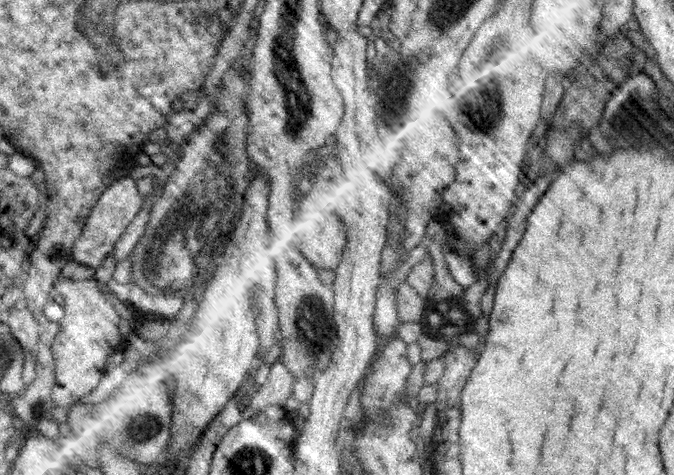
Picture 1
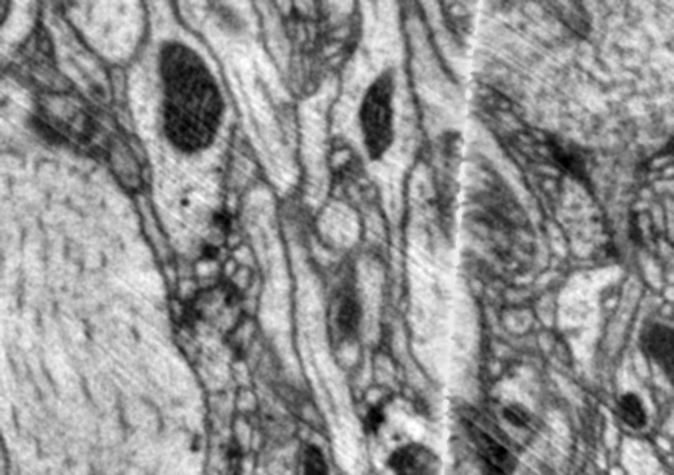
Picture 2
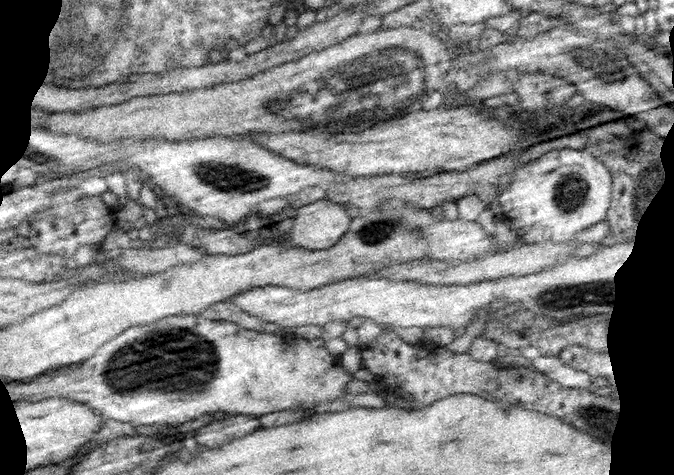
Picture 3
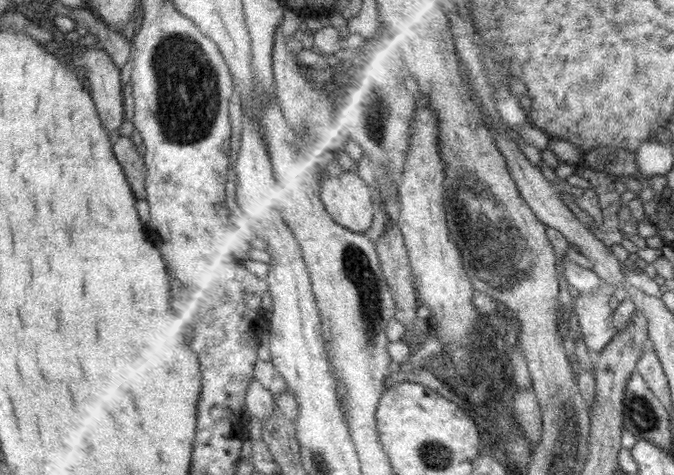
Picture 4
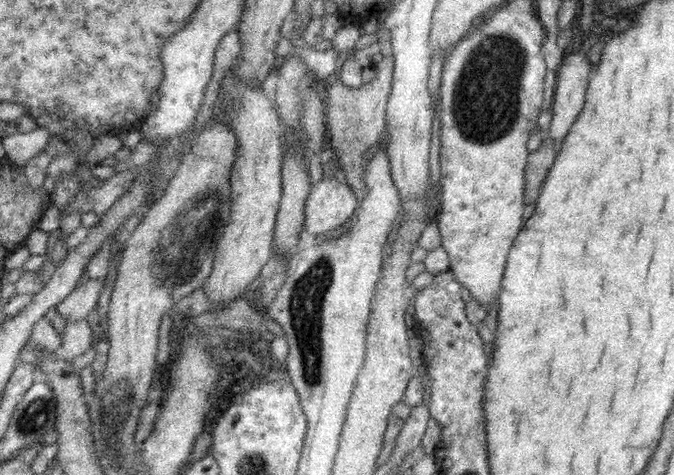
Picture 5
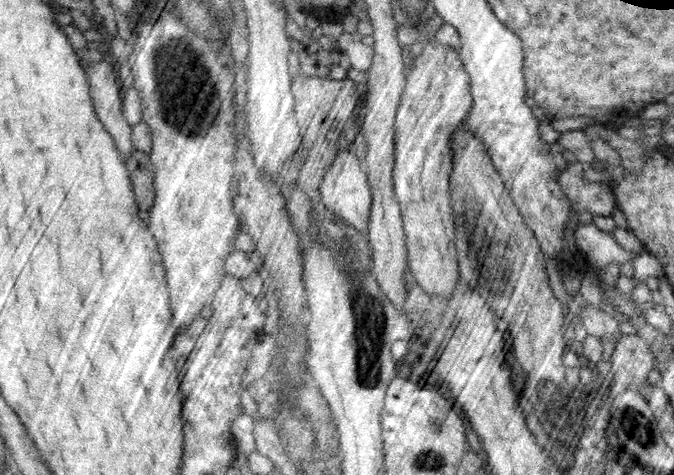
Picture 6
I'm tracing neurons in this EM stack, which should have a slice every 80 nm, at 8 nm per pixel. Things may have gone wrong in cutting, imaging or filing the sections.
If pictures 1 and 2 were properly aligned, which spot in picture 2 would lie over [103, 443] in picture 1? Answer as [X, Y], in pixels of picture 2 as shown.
[562, 435]

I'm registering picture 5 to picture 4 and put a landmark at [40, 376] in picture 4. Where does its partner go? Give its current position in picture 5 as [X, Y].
[623, 364]

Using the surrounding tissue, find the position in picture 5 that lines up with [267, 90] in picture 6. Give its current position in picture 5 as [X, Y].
[412, 94]

